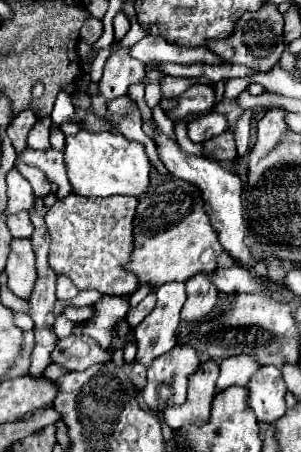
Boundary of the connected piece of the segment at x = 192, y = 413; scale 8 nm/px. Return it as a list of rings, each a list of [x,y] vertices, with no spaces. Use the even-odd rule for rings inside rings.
[[[204,360],[200,362],[198,370],[190,376],[188,384],[188,398],[182,406],[166,408],[164,418],[166,424],[176,430],[182,424],[206,424],[210,418],[210,402],[216,394],[216,380],[218,380],[218,362],[216,360]]]

